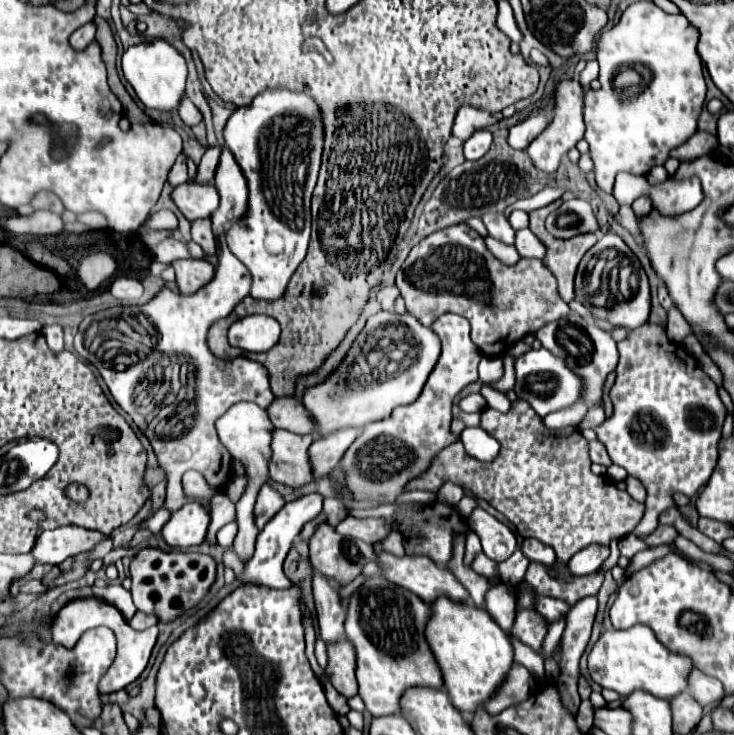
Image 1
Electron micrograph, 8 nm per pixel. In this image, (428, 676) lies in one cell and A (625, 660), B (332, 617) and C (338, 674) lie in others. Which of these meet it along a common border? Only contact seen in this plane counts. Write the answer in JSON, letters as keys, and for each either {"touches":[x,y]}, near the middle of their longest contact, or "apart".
{"A":"apart","B":{"touches":[343,622]},"C":{"touches":[355,663]}}

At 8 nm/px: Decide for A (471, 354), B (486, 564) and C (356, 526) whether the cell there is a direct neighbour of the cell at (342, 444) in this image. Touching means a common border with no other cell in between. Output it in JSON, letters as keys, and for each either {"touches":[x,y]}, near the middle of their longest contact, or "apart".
{"A":{"touches":[349,446]},"B":"apart","C":"apart"}

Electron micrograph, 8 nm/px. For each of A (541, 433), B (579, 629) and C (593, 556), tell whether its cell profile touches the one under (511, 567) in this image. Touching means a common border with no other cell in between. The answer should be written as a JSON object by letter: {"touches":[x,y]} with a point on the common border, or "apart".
{"A":{"touches":[526,569]},"B":"apart","C":"apart"}

